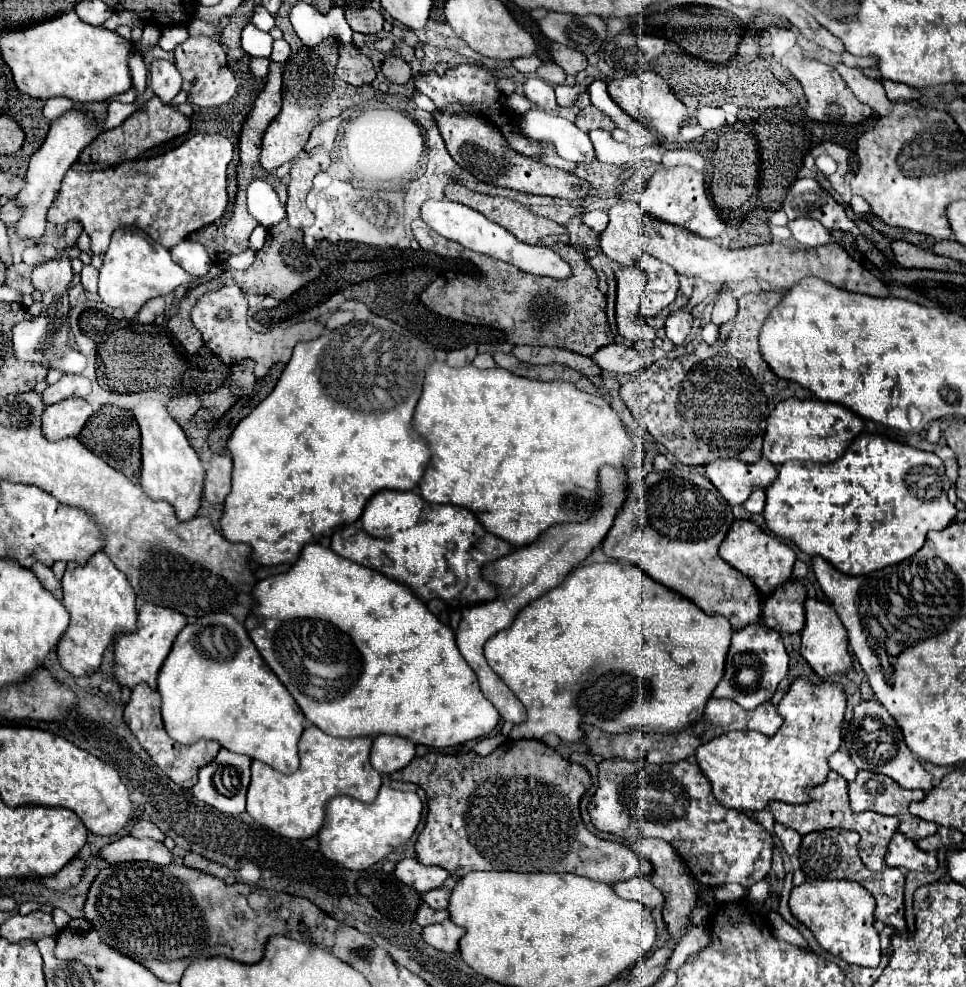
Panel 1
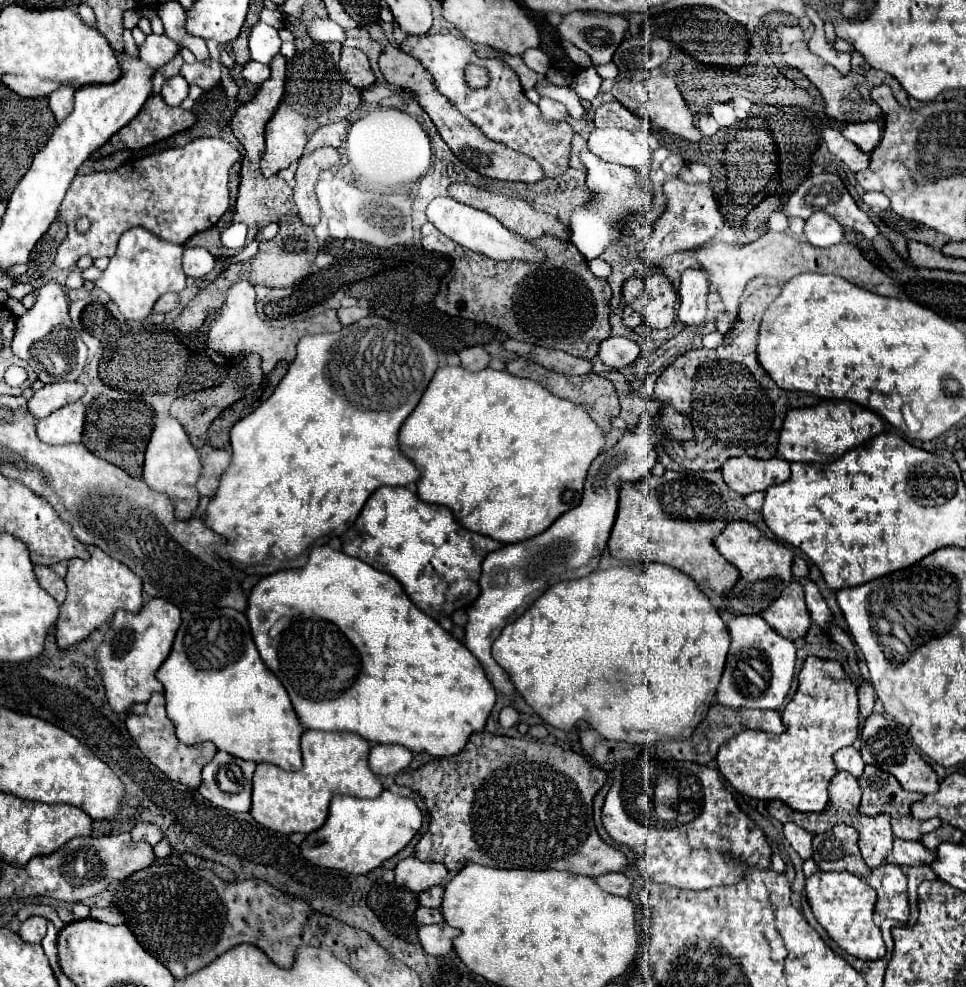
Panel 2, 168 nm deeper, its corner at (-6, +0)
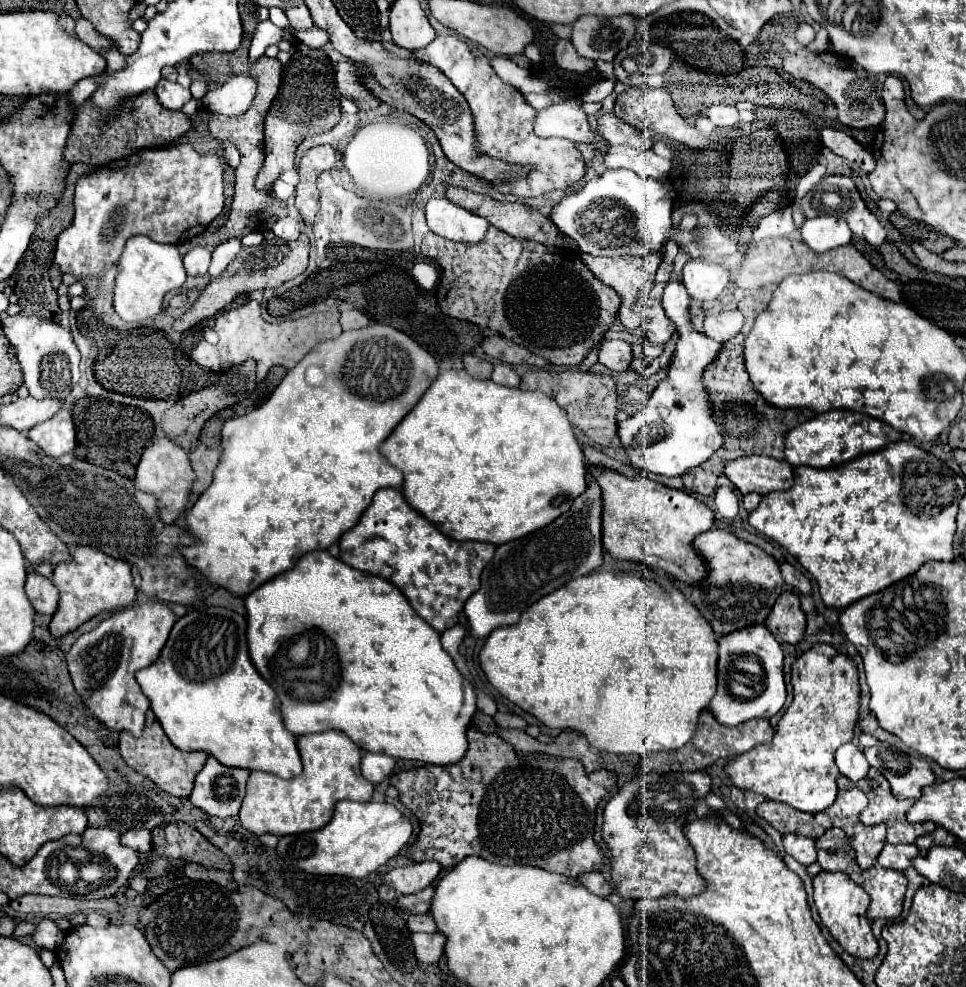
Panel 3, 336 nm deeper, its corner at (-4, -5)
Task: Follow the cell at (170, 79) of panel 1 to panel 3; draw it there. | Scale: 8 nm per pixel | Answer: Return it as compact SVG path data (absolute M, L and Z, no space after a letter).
M162 79L162 81L158 83L156 95L158 95L160 103L162 103L166 109L172 109L172 111L174 111L174 109L180 111L182 105L192 99L188 89L184 89L184 87L178 85L178 83L172 83L172 81L168 81L168 79Z

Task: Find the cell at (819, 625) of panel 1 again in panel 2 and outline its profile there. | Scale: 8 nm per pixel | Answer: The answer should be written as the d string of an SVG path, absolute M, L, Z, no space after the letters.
M812 580L806 582L804 594L806 594L806 606L808 606L808 610L810 610L812 620L814 620L822 630L826 630L826 624L832 622L834 618L832 618L832 614L830 614L826 602L824 602L824 598L822 598L822 594L818 592L818 588L816 588L816 584L814 584Z

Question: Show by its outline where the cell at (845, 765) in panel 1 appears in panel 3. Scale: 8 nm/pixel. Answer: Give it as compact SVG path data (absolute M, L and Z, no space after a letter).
M846 743L842 747L838 747L836 751L836 765L840 769L840 773L844 777L848 777L850 781L860 781L866 777L870 765L866 763L860 747L856 747L854 743Z

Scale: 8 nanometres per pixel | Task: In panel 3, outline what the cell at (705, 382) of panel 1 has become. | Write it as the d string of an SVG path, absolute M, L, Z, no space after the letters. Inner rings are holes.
M760 289L758 293L752 293L744 299L740 299L738 309L744 315L744 327L742 331L732 337L730 341L726 341L722 345L722 355L718 355L704 371L704 385L708 389L708 397L714 403L714 417L716 423L722 427L724 433L724 447L718 449L706 463L702 463L696 469L690 469L682 475L684 487L692 493L700 493L700 495L710 495L714 491L716 485L716 477L722 473L724 465L736 457L746 457L746 455L766 455L766 457L774 457L774 459L784 459L784 437L790 429L794 429L796 425L800 425L806 419L812 419L814 413L810 409L778 409L772 403L768 403L752 385L746 365L744 365L744 341L756 321L756 317L768 307L772 299L772 291L770 289ZM726 411L730 411L730 415L726 415ZM730 419L734 419L734 423L730 423Z

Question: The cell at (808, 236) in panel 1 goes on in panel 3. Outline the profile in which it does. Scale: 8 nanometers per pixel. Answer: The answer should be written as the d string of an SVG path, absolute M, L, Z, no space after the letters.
M820 215L814 219L806 219L800 229L802 241L818 253L848 245L852 241L852 231L848 223L834 215Z

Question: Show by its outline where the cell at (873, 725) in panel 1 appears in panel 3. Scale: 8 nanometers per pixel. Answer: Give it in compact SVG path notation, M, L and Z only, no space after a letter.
M878 741L874 747L866 747L864 757L888 779L892 793L898 799L920 799L922 787L936 781L936 775L932 773L926 759L914 753L906 753L904 749L886 741Z

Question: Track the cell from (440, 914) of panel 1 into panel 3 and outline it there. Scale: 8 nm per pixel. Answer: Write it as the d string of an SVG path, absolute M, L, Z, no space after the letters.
M426 913L426 915L410 915L410 917L408 917L408 929L410 929L412 933L416 933L416 931L436 933L436 931L438 931L438 929L436 929L436 923L434 923L434 919L432 919L430 913Z

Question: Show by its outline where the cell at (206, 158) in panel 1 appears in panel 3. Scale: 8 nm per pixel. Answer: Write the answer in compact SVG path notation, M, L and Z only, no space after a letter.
M176 145L170 149L144 149L134 157L124 157L112 161L92 175L84 175L76 183L74 193L74 221L64 229L56 243L56 263L62 273L74 273L86 285L86 295L92 299L94 307L102 313L110 313L112 289L116 275L116 261L124 249L124 243L134 235L148 235L158 243L184 243L200 235L224 209L224 157L216 153L200 155L192 145Z

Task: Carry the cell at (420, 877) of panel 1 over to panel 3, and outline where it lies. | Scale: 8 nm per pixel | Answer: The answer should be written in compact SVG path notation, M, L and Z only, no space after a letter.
M424 861L424 863L412 863L406 867L392 869L390 873L386 873L382 881L402 895L412 895L432 885L438 873L440 873L440 865L436 861Z

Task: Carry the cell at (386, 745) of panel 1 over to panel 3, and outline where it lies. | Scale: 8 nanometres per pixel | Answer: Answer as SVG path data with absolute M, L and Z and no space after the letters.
M364 753L362 757L362 775L374 785L390 777L394 767L396 767L396 761L382 753Z

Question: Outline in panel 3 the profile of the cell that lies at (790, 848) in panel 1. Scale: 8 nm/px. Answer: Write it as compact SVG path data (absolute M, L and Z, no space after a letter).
M788 833L788 835L784 835L784 849L804 867L808 867L816 861L816 841L810 837Z

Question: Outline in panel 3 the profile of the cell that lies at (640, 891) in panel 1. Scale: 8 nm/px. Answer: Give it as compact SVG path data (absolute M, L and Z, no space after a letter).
M582 873L578 875L578 881L598 897L608 897L612 893L612 885L604 879L602 873Z

